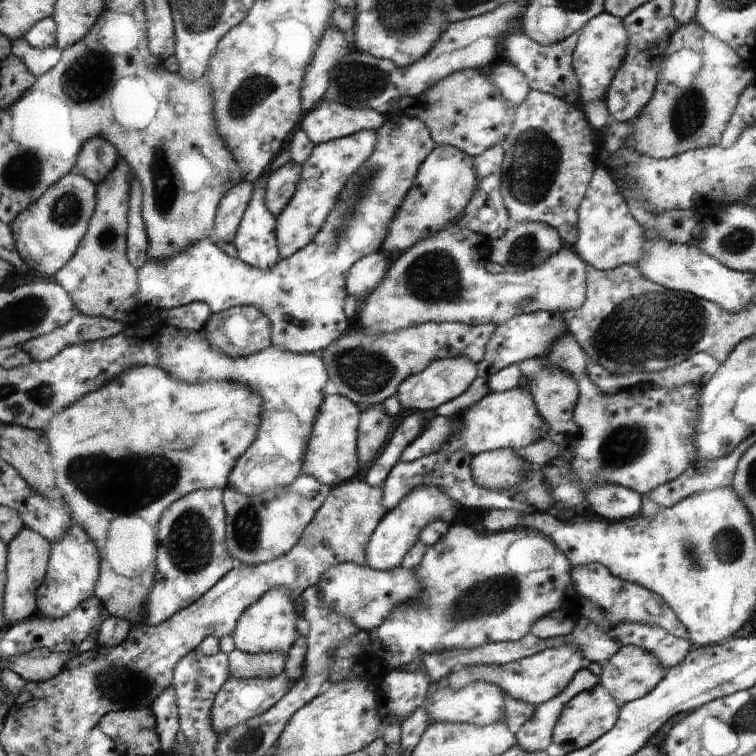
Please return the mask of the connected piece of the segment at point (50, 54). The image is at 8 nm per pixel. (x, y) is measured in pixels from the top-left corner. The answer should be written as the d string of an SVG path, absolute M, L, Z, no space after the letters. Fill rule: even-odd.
M26 39L13 41L13 55L23 59L34 75L51 72L62 61L63 50L57 46L48 49L38 49L29 44Z

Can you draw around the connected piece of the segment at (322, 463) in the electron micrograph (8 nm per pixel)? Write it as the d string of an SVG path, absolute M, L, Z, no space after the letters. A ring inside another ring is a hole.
M328 395L321 405L320 413L313 425L313 435L308 442L303 473L326 485L350 481L358 471L360 454L356 454L358 428L358 405L341 395Z

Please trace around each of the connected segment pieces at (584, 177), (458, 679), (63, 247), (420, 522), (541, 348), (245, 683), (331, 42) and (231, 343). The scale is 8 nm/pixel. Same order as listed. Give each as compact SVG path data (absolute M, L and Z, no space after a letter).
M530 89L524 102L522 102L522 104L515 109L515 114L513 115L513 128L510 130L508 137L505 138L503 143L505 154L501 165L500 189L501 198L503 199L504 207L506 208L510 219L513 222L542 222L547 226L552 226L567 246L576 246L578 238L578 225L580 225L578 216L580 213L580 205L585 199L585 194L589 189L590 184L592 184L593 174L598 168L598 162L594 162L594 160L596 160L596 148L598 148L598 152L600 152L600 146L601 144L595 140L595 132L592 128L592 124L590 124L588 116L585 115L585 112L581 107L564 99L557 98L556 95Z
M567 644L551 647L520 661L504 665L474 665L454 670L449 678L452 689L462 689L475 681L494 683L511 698L522 700L534 707L554 699L566 690L570 682L582 670L586 669L589 661L583 658L581 651L575 645Z
M75 170L65 178L62 178L61 182L52 186L39 202L36 202L34 206L26 210L17 219L15 232L19 250L36 270L50 275L50 278L59 278L58 272L65 269L74 259L74 256L81 248L82 242L85 241L85 237L89 234L91 222L97 210L98 192L98 184L81 174L80 171Z
M423 485L415 489L405 500L402 500L401 505L388 511L384 520L376 527L366 548L366 560L368 560L366 566L380 571L401 568L409 551L419 542L421 531L433 521L453 522L453 519L460 513L458 506L458 502L450 499L440 487Z
M539 311L525 313L496 326L492 340L486 346L484 360L477 363L477 377L489 379L504 368L520 364L527 359L541 358L552 352L552 348L566 332L561 314Z
M287 671L274 677L262 679L236 679L230 676L226 683L218 690L214 700L214 706L211 709L211 724L216 734L224 733L232 728L234 724L246 723L250 718L258 717L266 713L268 709L277 705L277 703L290 693L298 680L292 679Z
M331 22L318 46L316 57L305 71L304 89L301 91L304 112L314 109L325 98L332 80L332 71L341 58L350 52L351 47L346 34Z
M241 305L222 313L214 313L205 329L209 342L229 358L246 357L260 350L270 348L272 344L272 324L264 310L255 305Z

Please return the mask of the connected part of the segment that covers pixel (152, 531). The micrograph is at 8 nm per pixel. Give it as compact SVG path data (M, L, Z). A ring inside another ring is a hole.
M152 364L133 365L114 381L108 382L104 388L90 395L83 397L76 405L73 405L65 412L59 413L49 423L49 426L42 430L45 440L49 443L49 450L53 452L53 470L57 472L57 486L65 493L65 502L71 507L74 522L80 524L86 533L92 536L93 540L101 550L102 580L97 585L96 597L102 599L108 612L117 618L127 619L135 624L143 621L146 614L149 595L152 593L156 582L158 571L158 542L161 536L161 521L165 517L166 510L170 509L181 497L201 489L222 489L228 486L229 475L234 472L238 461L249 450L249 447L257 439L261 418L262 398L253 388L246 387L241 383L233 381L213 381L208 383L189 384L173 378L168 371L162 367ZM178 404L178 452L164 450L164 438L162 438L162 420L172 410L172 406Z

